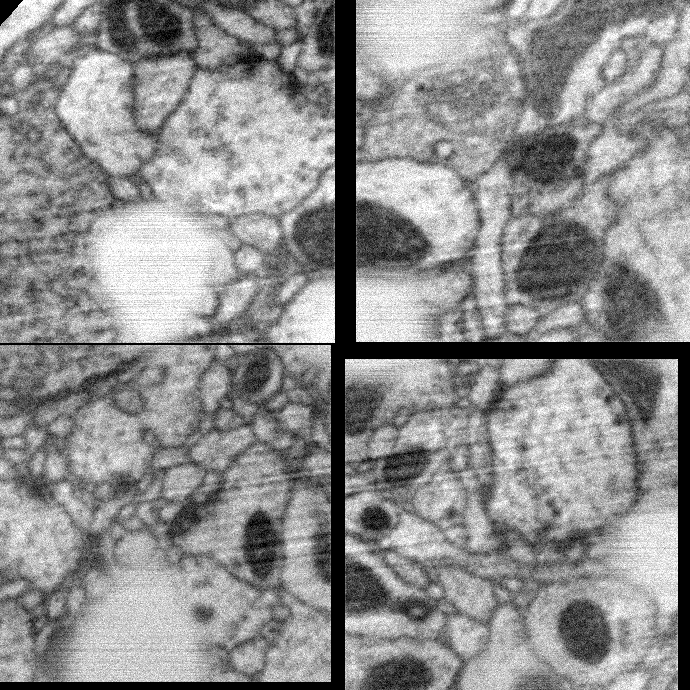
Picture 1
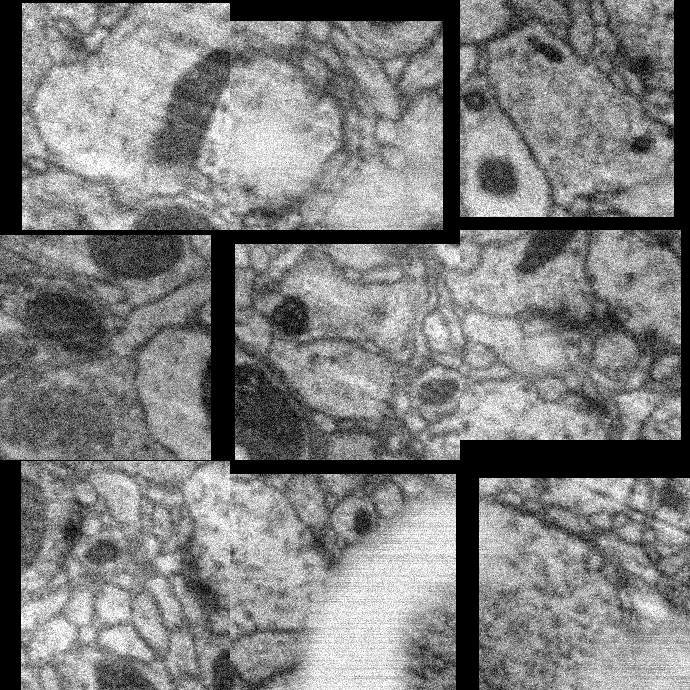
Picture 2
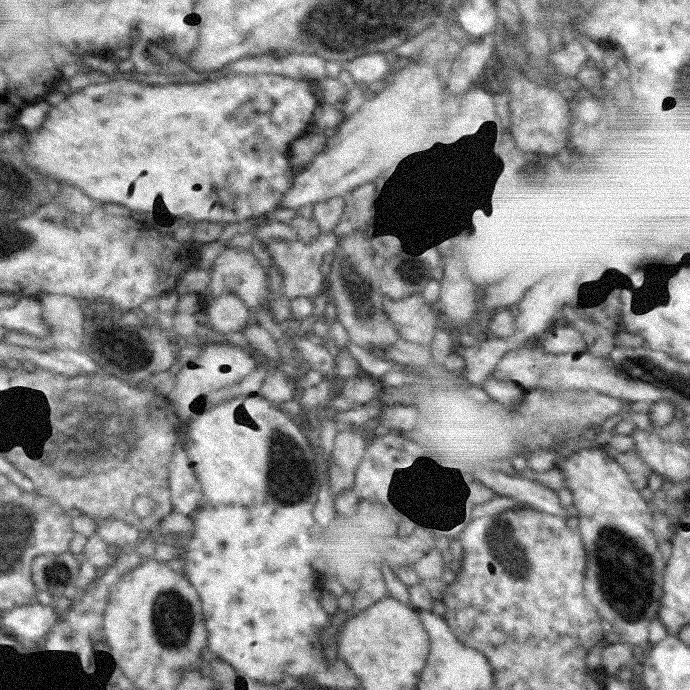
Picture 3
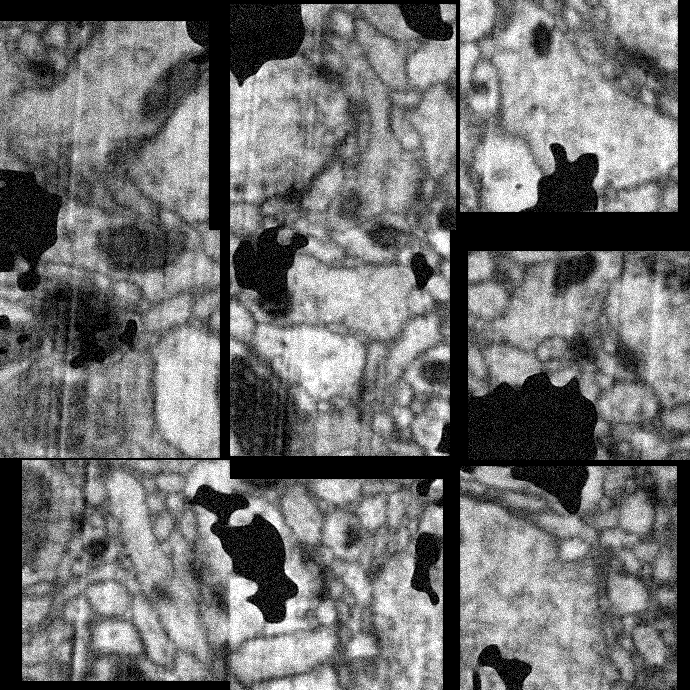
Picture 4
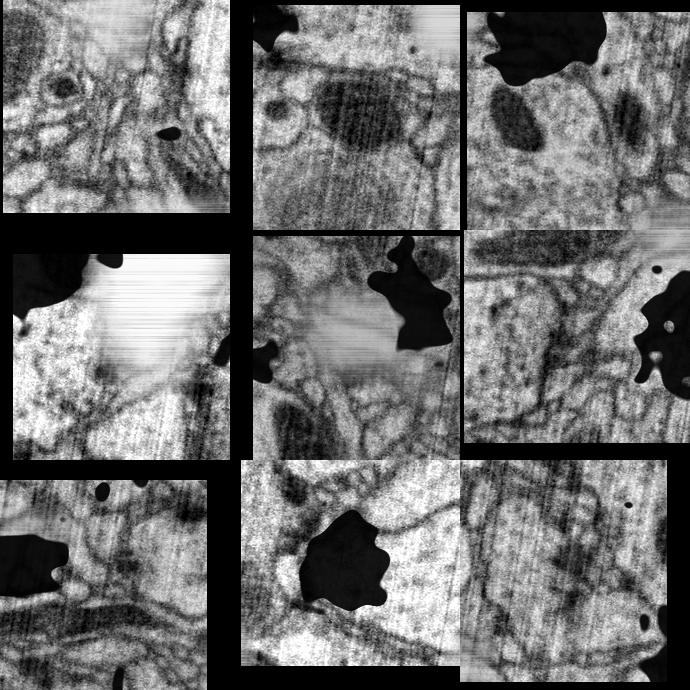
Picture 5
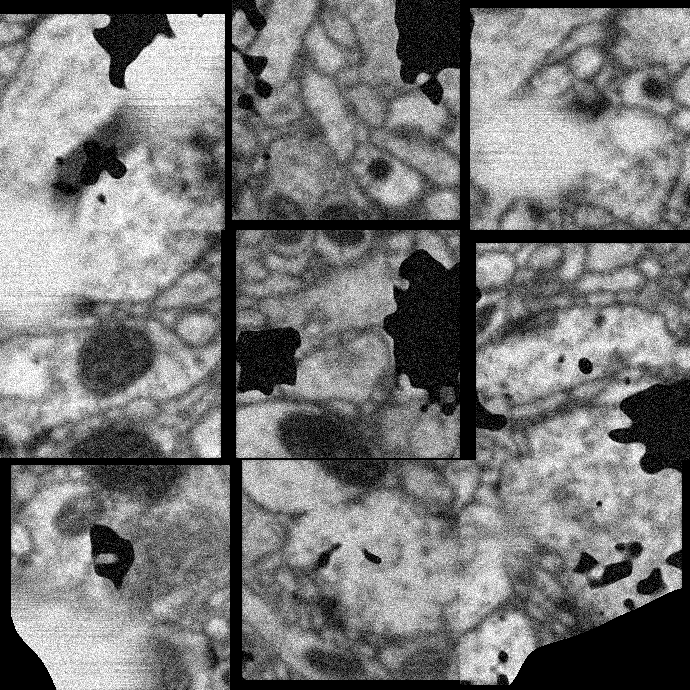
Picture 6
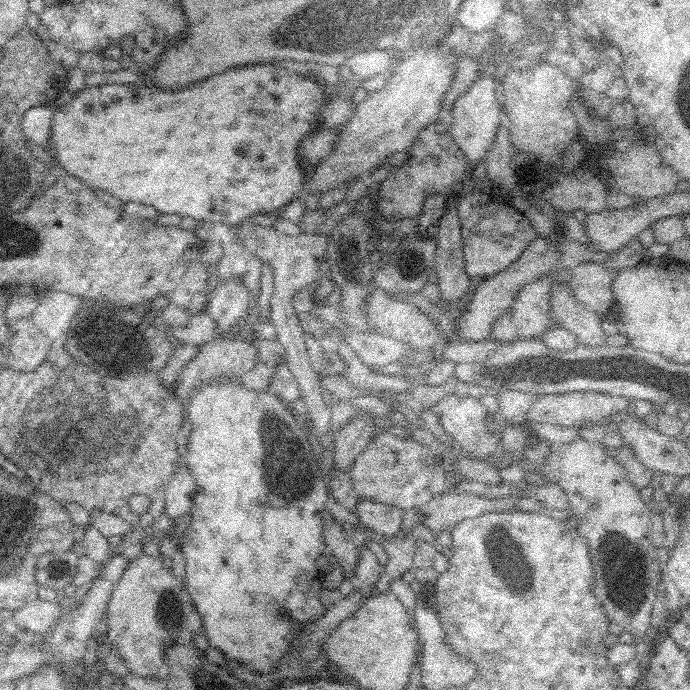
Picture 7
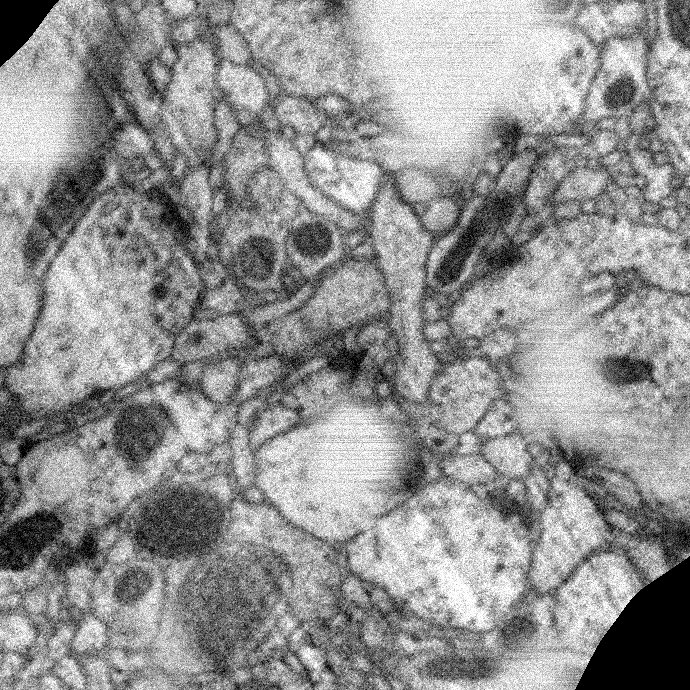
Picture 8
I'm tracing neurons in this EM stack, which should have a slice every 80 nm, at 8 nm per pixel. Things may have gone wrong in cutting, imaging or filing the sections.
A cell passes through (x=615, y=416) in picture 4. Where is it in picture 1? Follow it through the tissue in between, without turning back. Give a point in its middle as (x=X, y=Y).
(x=133, y=548)

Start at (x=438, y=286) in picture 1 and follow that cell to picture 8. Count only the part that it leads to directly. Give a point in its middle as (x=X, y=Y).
(x=273, y=419)

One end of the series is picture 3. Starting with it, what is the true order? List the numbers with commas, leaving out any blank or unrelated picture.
3, 7, 5, 8, 6, 4, 2, 1

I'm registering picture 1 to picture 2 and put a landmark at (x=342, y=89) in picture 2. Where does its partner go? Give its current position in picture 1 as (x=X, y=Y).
(x=540, y=542)

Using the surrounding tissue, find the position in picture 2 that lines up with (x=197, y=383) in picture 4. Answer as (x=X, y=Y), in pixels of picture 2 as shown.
(x=187, y=390)

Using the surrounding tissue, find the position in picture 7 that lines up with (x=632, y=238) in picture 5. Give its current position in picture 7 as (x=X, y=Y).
(x=398, y=26)

